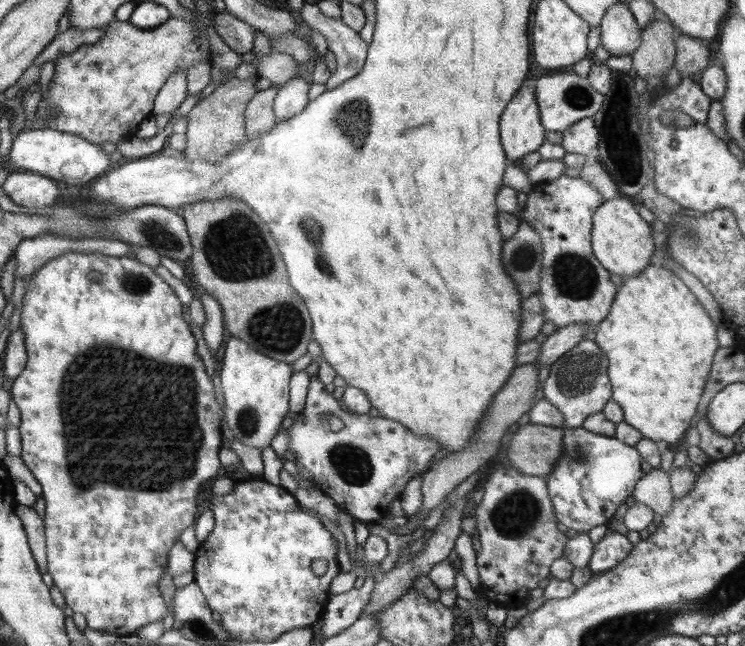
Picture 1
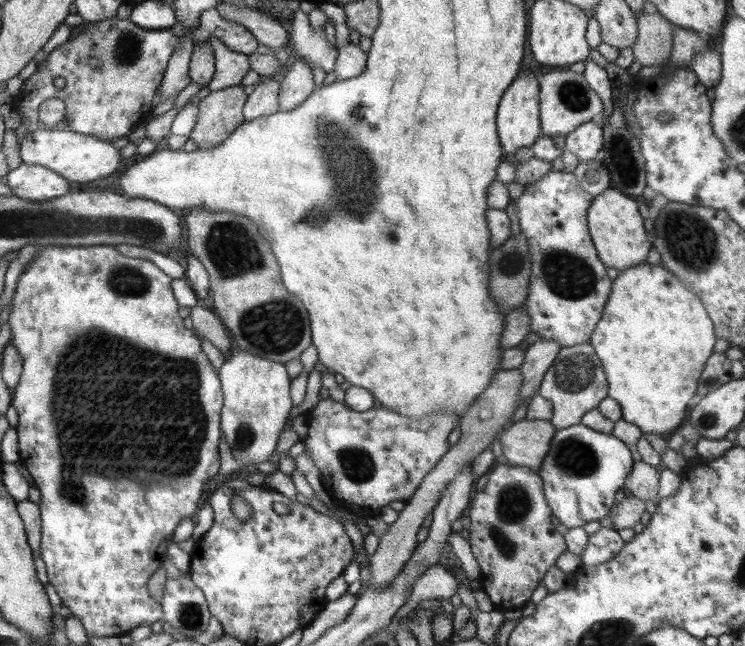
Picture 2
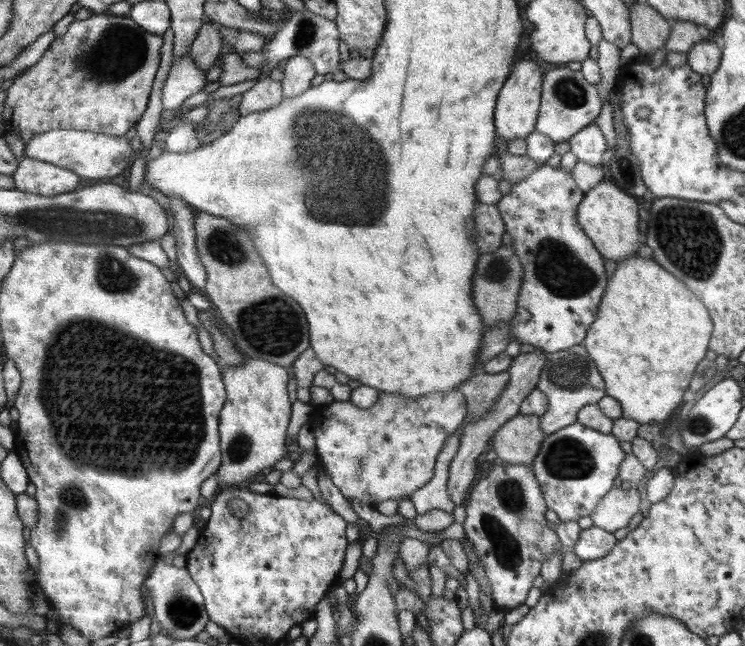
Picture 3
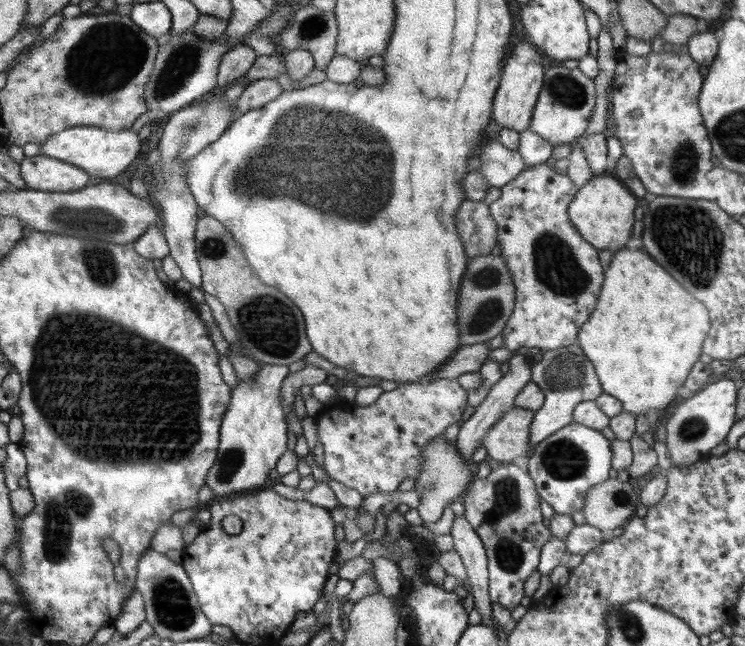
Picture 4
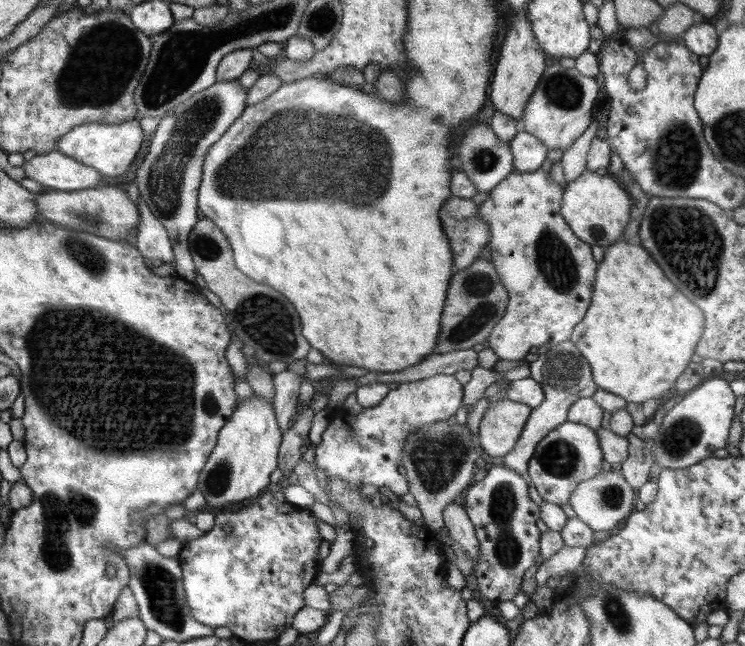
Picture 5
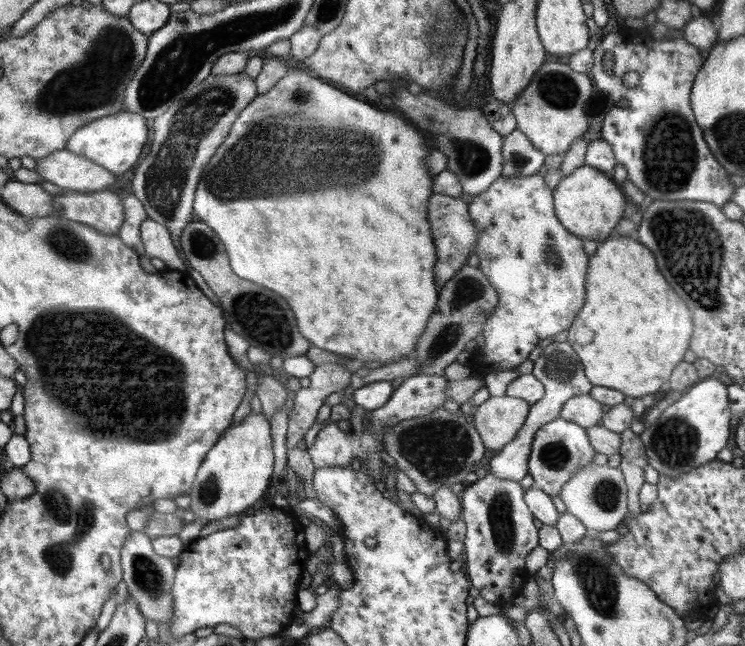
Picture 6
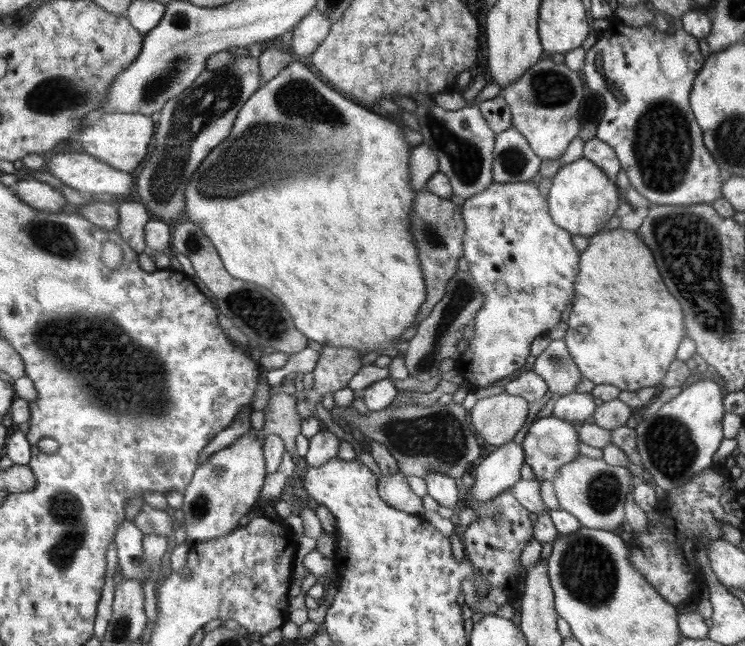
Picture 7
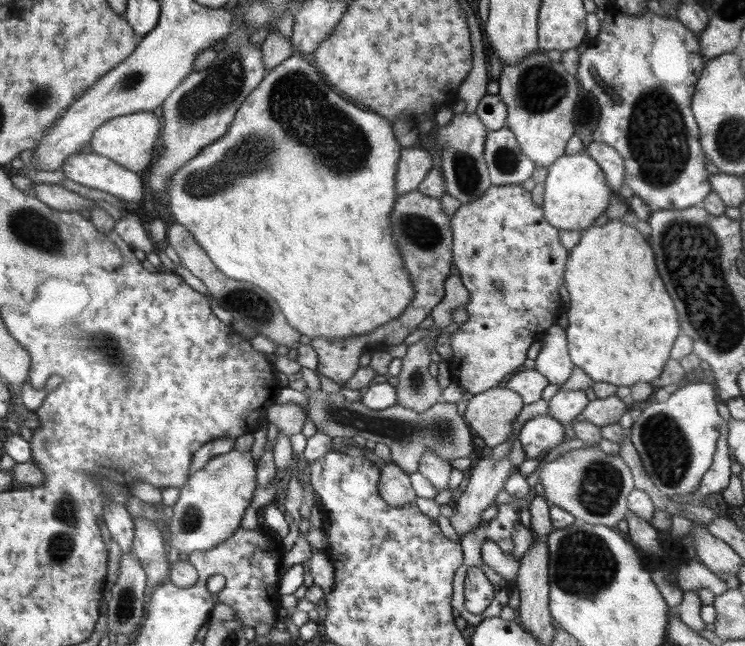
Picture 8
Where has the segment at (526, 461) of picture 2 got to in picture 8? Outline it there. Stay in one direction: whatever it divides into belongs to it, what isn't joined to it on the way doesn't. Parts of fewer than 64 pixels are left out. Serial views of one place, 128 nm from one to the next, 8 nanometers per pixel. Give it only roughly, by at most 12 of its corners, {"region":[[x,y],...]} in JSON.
{"region":[[496,385],[471,395],[463,418],[494,449],[523,405]]}

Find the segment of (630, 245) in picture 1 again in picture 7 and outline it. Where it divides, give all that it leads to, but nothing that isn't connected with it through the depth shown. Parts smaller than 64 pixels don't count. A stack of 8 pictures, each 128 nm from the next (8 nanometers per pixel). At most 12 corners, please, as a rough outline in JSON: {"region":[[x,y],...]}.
{"region":[[584,157],[561,164],[546,200],[571,235],[604,230],[619,187]]}

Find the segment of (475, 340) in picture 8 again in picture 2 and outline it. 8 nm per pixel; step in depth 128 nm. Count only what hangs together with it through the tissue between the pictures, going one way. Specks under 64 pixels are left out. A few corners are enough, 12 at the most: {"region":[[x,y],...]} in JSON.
{"region":[[550,169],[513,200],[530,331],[590,342],[612,288],[594,197]]}

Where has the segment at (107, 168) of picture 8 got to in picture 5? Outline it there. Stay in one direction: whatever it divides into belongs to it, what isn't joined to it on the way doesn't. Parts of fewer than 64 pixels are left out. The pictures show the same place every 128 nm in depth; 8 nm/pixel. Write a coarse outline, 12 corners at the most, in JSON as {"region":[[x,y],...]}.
{"region":[[58,150],[23,164],[56,191],[94,188],[102,175]]}

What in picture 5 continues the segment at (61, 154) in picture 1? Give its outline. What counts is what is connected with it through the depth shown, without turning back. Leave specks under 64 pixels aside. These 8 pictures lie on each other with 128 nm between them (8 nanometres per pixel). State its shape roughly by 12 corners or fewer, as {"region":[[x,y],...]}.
{"region":[[135,118],[74,127],[55,150],[102,176],[134,162],[144,132]]}

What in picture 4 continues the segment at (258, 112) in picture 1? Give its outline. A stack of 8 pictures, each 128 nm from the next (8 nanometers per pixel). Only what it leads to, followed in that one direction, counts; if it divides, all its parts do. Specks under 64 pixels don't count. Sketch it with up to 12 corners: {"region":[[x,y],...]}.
{"region":[[276,79],[247,83],[234,100],[239,115],[282,94]]}

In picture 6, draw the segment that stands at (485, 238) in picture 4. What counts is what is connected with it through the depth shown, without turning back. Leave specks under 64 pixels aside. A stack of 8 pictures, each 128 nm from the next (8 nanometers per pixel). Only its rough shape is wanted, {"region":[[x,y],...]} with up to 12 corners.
{"region":[[428,197],[434,282],[468,262],[478,234],[460,197]]}

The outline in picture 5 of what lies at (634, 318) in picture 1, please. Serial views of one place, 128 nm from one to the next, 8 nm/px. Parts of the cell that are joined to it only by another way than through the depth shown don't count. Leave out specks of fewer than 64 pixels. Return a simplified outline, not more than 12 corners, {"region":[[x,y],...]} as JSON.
{"region":[[650,254],[598,263],[572,341],[602,390],[664,396],[704,320]]}

